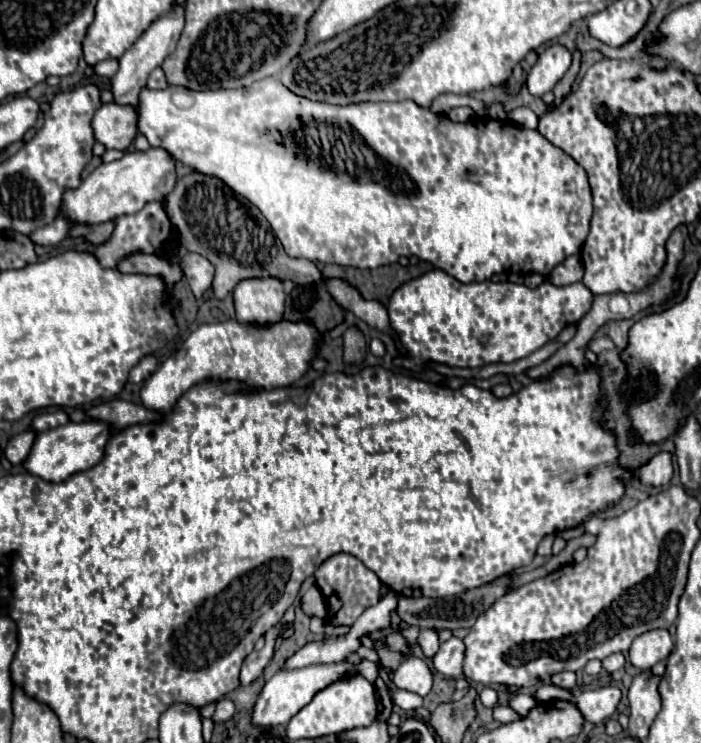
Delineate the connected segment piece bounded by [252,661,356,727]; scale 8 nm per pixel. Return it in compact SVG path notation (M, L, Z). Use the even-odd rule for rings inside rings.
M348 661L342 663L330 663L330 665L310 665L304 669L294 671L278 671L260 691L254 707L252 707L252 725L254 727L274 727L274 725L286 725L304 705L312 701L312 697L324 689L326 685L356 675L354 667Z

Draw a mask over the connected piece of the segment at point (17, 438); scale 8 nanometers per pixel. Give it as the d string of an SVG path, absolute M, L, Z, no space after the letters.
M28 429L28 431L24 431L24 433L14 435L14 437L8 441L6 449L4 449L6 459L8 459L10 463L14 463L14 465L20 465L20 463L28 457L30 447L32 447L32 443L34 443L34 437L36 437L36 431L34 431L34 429Z

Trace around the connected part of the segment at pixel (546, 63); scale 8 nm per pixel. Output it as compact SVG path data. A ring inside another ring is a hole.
M550 45L538 55L536 65L526 77L526 87L534 97L542 97L552 91L554 85L564 77L572 61L572 55L562 45Z

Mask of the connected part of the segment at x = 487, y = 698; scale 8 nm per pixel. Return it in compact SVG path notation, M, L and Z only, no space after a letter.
M484 687L482 691L480 691L480 701L482 701L482 705L484 707L496 707L496 705L500 705L500 697L498 697L498 691L496 689L492 689L492 687Z

